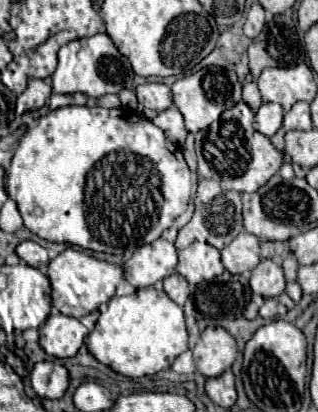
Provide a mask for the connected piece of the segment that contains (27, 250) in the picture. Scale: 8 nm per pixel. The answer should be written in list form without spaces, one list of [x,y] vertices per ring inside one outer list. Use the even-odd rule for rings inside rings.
[[[21,241],[17,245],[17,255],[27,265],[31,265],[31,267],[39,269],[41,273],[45,273],[47,263],[49,263],[49,255],[47,255],[47,249],[41,247],[39,243],[35,243],[35,241]]]

